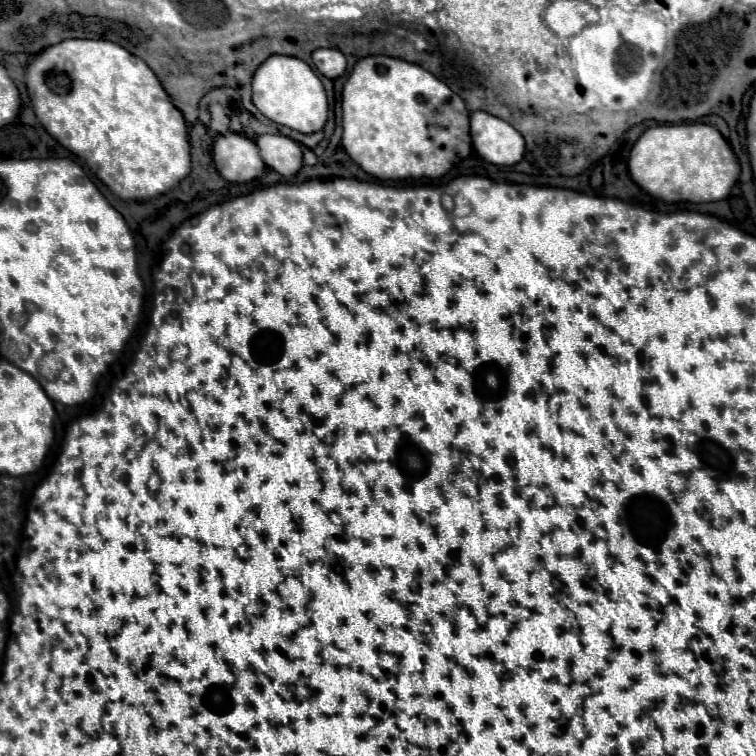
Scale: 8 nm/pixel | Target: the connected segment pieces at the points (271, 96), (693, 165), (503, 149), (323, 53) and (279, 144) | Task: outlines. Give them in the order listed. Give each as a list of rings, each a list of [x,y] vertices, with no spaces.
[[[272,55],[268,57],[254,73],[252,79],[252,99],[256,109],[268,117],[270,121],[276,121],[280,125],[286,125],[300,133],[316,133],[322,131],[326,119],[328,119],[328,99],[322,81],[318,75],[310,69],[308,63],[296,57],[288,55]]]
[[[706,123],[648,127],[630,151],[628,169],[638,187],[664,203],[710,203],[726,199],[740,175],[740,165],[730,145]]]
[[[474,111],[470,131],[476,153],[488,163],[516,165],[524,157],[524,137],[504,119],[486,111]]]
[[[316,49],[312,53],[312,61],[328,79],[336,79],[346,71],[346,57],[338,49]]]
[[[260,135],[256,139],[264,163],[280,173],[282,177],[292,177],[302,167],[302,147],[300,143],[284,135]]]

